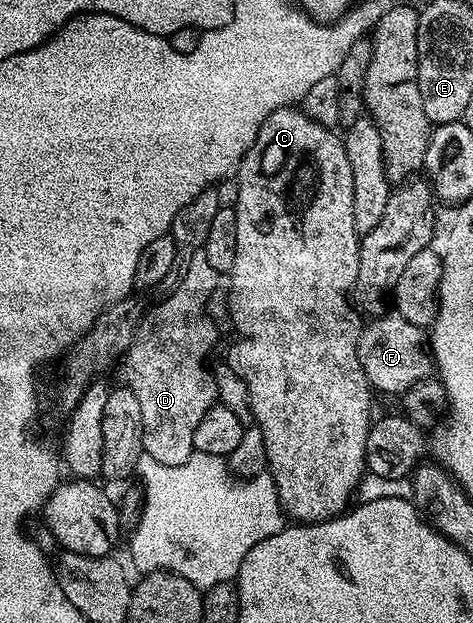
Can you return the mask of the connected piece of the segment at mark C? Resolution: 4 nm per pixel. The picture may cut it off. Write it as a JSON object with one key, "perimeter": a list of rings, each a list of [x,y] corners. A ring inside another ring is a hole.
{"perimeter":[[[296,106],[291,108],[279,108],[270,114],[270,118],[266,118],[266,122],[262,122],[262,126],[258,130],[258,138],[254,138],[254,142],[250,146],[250,150],[246,150],[246,154],[242,158],[238,169],[238,175],[235,177],[236,183],[236,201],[234,207],[236,209],[236,221],[238,222],[238,250],[234,258],[234,266],[230,273],[232,279],[232,288],[227,289],[228,293],[228,310],[230,313],[231,327],[236,327],[236,332],[241,336],[241,340],[229,350],[226,356],[226,362],[234,370],[234,374],[238,374],[238,378],[242,378],[242,382],[246,382],[246,390],[248,391],[248,405],[252,411],[252,420],[262,430],[262,442],[266,442],[266,462],[268,467],[266,469],[267,475],[274,478],[274,486],[278,490],[278,498],[280,505],[284,507],[285,517],[291,518],[293,521],[302,524],[316,524],[319,520],[333,520],[335,516],[341,515],[353,503],[354,493],[359,489],[360,479],[366,475],[366,465],[368,459],[366,458],[366,442],[368,441],[368,432],[373,426],[374,415],[372,416],[372,396],[374,397],[374,389],[369,384],[366,374],[362,370],[362,362],[360,355],[356,349],[357,343],[360,338],[360,329],[362,327],[362,316],[359,311],[354,307],[350,297],[352,294],[352,287],[356,284],[358,278],[358,258],[360,257],[360,241],[361,235],[357,232],[354,226],[354,174],[350,174],[350,160],[346,158],[346,150],[344,149],[343,139],[339,135],[335,136],[332,133],[333,129],[327,124],[320,124],[317,120],[310,118]]]}

